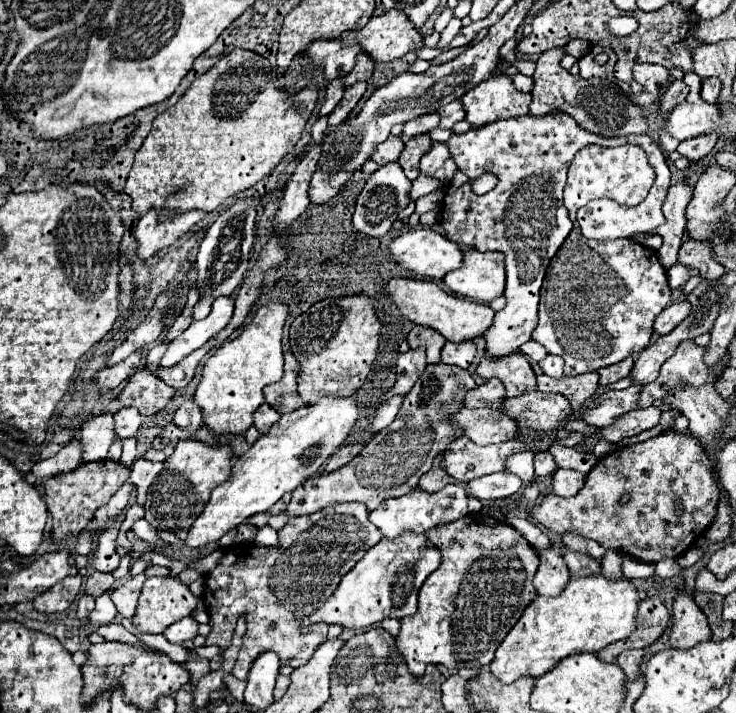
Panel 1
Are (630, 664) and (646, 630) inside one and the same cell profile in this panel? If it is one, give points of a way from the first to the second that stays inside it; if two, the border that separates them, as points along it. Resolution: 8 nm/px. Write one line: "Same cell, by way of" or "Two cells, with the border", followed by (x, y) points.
Two cells, with the border (616, 662), (619, 653), (622, 653), (627, 649), (644, 649)

